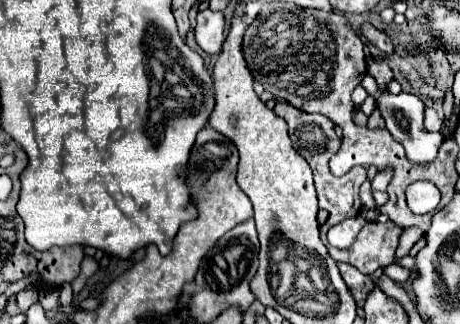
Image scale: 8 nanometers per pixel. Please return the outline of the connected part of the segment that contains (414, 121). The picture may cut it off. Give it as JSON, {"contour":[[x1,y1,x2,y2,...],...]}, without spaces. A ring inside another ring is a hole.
{"contour":[[373,77,362,79,361,85,375,99,375,103,379,107,379,113,383,115,383,119,387,123,387,129,395,135,395,139,399,139,399,143,403,143,403,147,407,151,407,157,411,161,415,161,415,163,427,163,429,159,435,159,439,143,443,141,443,137,441,137,441,133,429,133,429,131,425,131,425,127,423,127,423,109,425,109,423,101,417,95,413,95,413,93,393,95,389,91,381,91]]}

